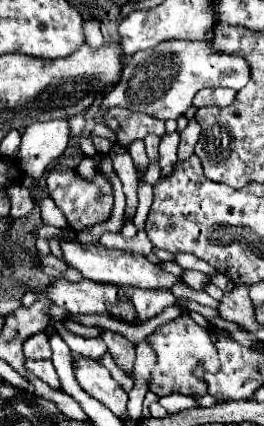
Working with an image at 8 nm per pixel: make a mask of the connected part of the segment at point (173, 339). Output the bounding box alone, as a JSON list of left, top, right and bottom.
[147,316,220,396]

